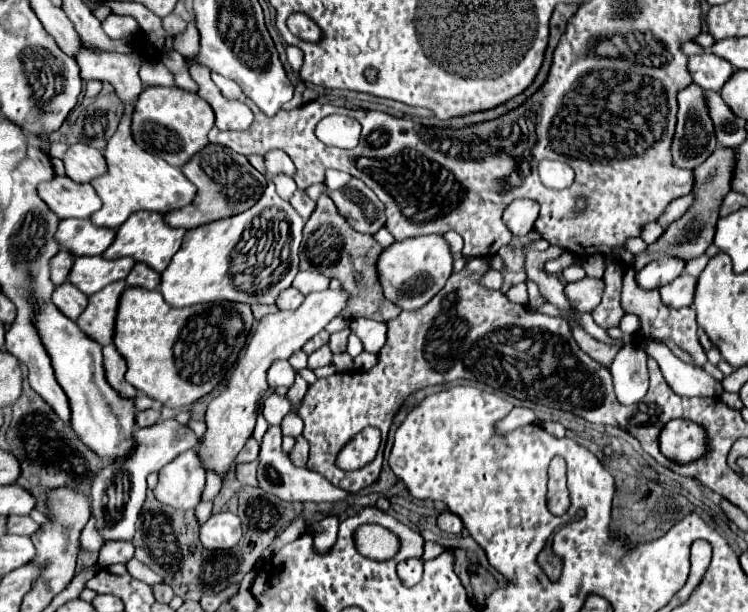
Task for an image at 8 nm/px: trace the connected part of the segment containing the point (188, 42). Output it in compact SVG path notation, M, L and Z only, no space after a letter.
M189 23L187 29L173 37L175 51L179 51L183 57L193 57L199 51L199 31L195 23Z

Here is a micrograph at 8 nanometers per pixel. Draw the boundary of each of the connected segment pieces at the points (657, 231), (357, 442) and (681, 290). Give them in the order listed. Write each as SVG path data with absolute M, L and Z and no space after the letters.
M647 223L647 225L643 227L641 239L643 239L645 243L655 243L663 233L665 233L665 229L663 229L659 223Z
M365 427L339 451L339 457L375 457L381 442L380 430L377 427Z
M683 273L679 275L675 281L663 285L659 291L661 291L661 299L667 307L687 307L693 303L693 295L695 295L695 285L697 285L697 279Z

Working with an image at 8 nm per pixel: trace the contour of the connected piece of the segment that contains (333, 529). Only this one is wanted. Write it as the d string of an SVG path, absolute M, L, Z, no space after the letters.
M325 517L321 521L315 521L311 525L311 531L313 531L313 537L315 537L313 551L329 553L329 549L335 543L335 537L337 537L337 527L339 527L339 519L337 517Z

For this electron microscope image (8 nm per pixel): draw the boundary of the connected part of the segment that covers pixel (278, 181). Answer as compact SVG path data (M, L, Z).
M275 175L273 183L275 183L275 187L277 187L277 193L279 193L281 199L285 199L285 201L289 201L291 195L297 191L297 183L295 183L289 175Z

